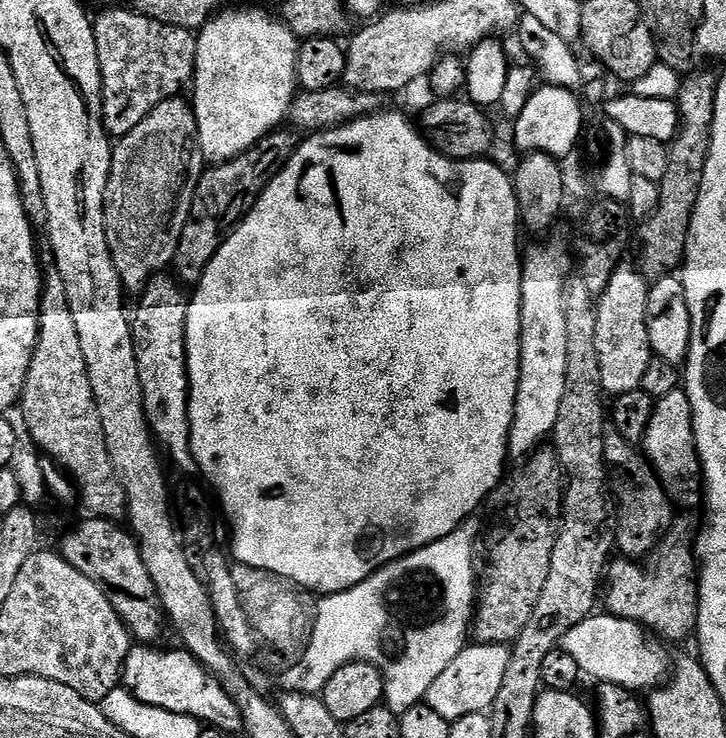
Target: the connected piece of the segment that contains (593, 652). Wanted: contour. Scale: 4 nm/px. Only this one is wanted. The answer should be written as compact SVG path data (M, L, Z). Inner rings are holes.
M603 615L587 616L564 635L562 647L566 654L571 654L578 661L580 671L587 679L589 676L600 684L622 686L637 694L643 693L643 688L655 689L669 675L669 657L667 660L656 649L657 641L633 620Z

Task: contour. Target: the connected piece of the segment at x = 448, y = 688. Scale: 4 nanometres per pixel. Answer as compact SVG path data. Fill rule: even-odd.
M469 643L460 651L458 658L454 658L454 662L442 670L442 674L434 678L426 697L430 710L442 714L442 718L449 722L466 718L466 714L487 713L494 698L498 698L498 690L502 690L502 677L506 675L506 666L510 666L511 657L509 645Z

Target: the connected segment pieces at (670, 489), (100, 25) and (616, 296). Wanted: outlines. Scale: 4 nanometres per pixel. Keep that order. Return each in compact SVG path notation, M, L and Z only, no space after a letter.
M683 387L676 388L674 394L666 394L666 398L656 401L654 418L650 418L650 426L646 430L646 438L642 451L648 463L656 471L656 477L664 487L664 492L677 509L696 508L702 504L702 469L700 455L696 449L694 434L694 418L690 398Z
M112 8L94 20L96 45L98 46L98 62L102 78L102 115L104 131L109 137L119 138L130 134L154 106L163 100L170 100L181 95L180 92L193 79L196 70L196 36L182 30L178 26L166 26L162 22L154 22L145 16L139 16L135 10L128 12L124 8Z
M635 266L614 270L610 286L596 300L594 343L598 346L598 370L602 370L602 386L609 397L640 391L646 366L652 361L650 334L646 334L646 298L649 281Z

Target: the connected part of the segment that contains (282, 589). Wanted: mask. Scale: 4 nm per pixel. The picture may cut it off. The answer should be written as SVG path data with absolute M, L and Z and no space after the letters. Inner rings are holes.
M236 562L231 565L238 598L245 608L253 633L257 641L265 648L259 653L260 660L276 674L283 674L298 662L310 646L310 638L316 621L317 597L307 588L298 586L290 578L282 578L270 570L258 570L254 566Z

